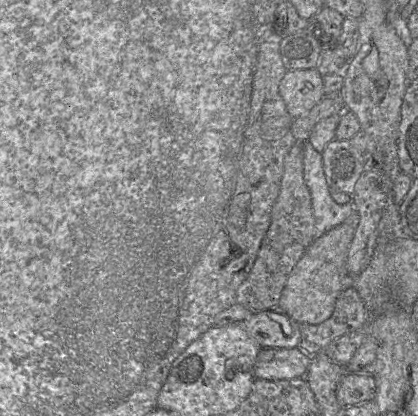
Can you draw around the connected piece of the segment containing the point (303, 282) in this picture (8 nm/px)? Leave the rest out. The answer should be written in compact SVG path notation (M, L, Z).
M342 223L328 232L326 232L324 235L315 238L314 241L311 243L311 245L308 247L308 249L305 251L301 259L298 261L298 263L295 265L294 269L292 270L289 278L287 279L287 282L285 284L285 287L282 291L278 307L286 312L287 315L289 315L292 319L294 319L297 323L307 323L307 324L320 324L327 320L333 313L335 308L335 303L338 295L341 293L342 290L352 287L353 285L353 279L355 279L357 276L351 276L347 272L347 256L349 247L351 245L351 242L353 240L354 234L356 231L356 226L353 226L351 223Z

